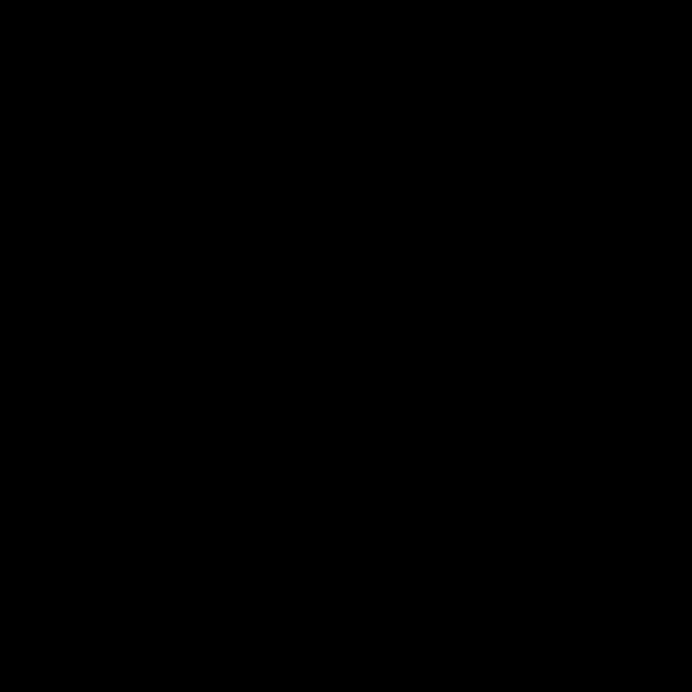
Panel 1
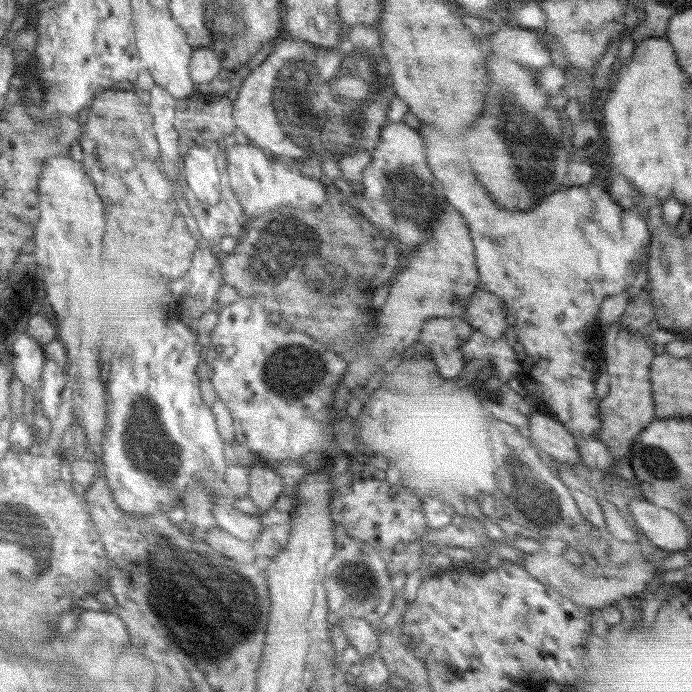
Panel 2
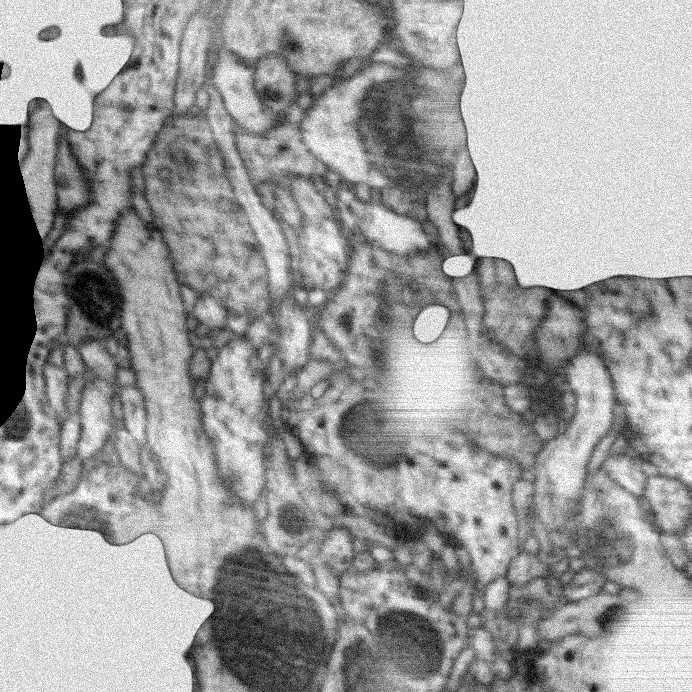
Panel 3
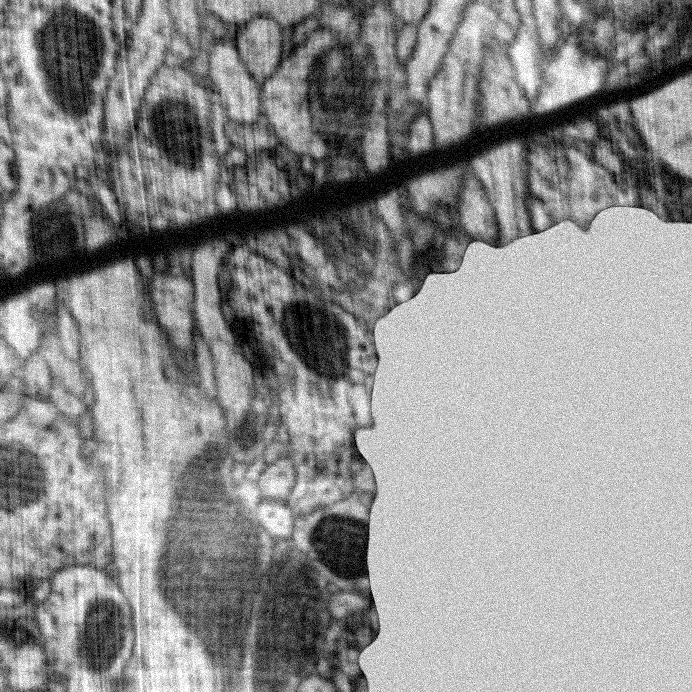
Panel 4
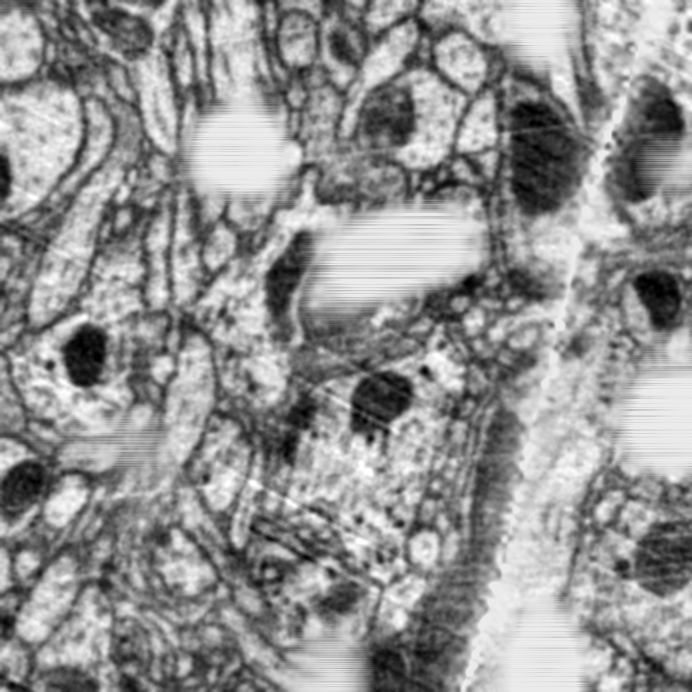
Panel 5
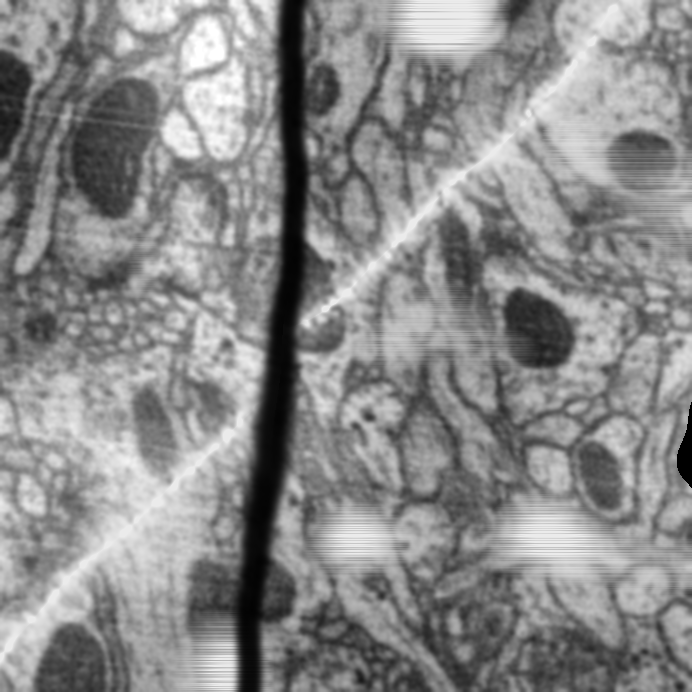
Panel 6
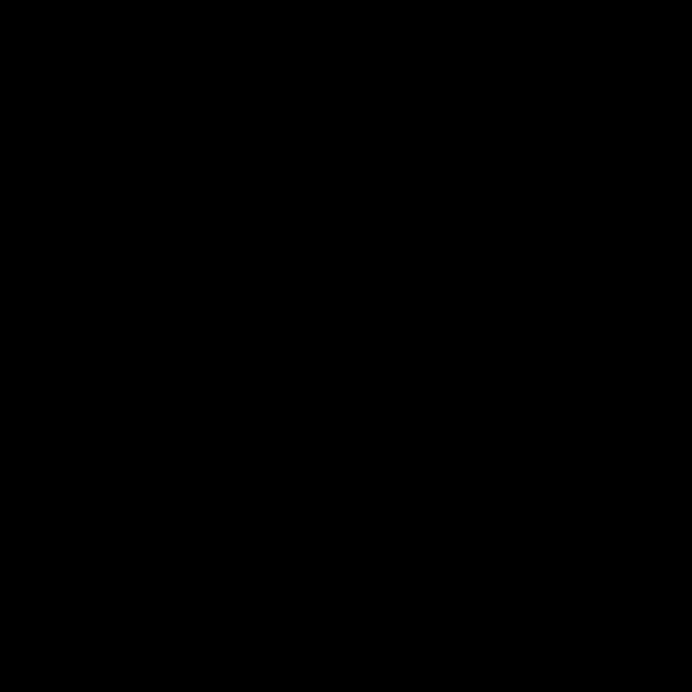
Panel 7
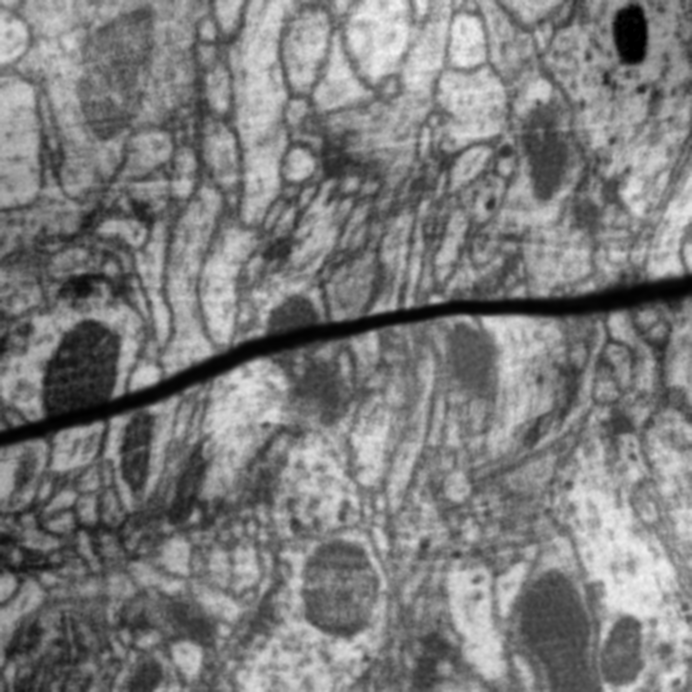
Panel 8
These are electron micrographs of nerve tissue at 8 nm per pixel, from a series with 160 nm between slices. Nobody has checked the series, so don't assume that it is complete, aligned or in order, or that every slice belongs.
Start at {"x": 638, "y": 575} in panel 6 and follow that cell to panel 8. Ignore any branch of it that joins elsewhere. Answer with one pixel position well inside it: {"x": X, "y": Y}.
{"x": 1, "y": 585}

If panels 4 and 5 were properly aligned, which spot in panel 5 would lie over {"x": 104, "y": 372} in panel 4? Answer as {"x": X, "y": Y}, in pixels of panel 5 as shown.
{"x": 581, "y": 470}

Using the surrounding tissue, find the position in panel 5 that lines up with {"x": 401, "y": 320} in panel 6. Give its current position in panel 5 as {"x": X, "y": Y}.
{"x": 201, "y": 346}

